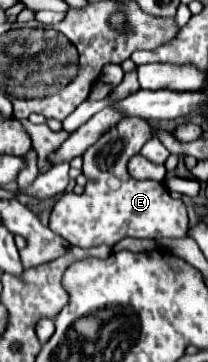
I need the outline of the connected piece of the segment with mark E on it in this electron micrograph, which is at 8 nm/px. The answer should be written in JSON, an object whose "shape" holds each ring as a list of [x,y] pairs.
{"shape":[[[124,118],[120,120],[114,128],[110,128],[96,144],[92,144],[86,152],[84,152],[84,176],[86,176],[86,186],[84,186],[84,194],[62,194],[60,200],[54,204],[54,210],[50,214],[50,228],[60,234],[64,240],[68,240],[72,246],[80,246],[80,248],[92,248],[92,246],[100,246],[106,244],[110,248],[114,248],[116,242],[120,242],[122,238],[130,236],[130,238],[150,238],[150,240],[158,240],[158,238],[186,238],[188,236],[188,214],[186,214],[186,206],[182,200],[174,200],[168,194],[168,188],[163,182],[153,180],[136,180],[128,174],[128,160],[140,152],[140,148],[144,146],[144,142],[148,138],[152,138],[152,130],[150,124],[146,120],[138,120],[138,118]]]}

